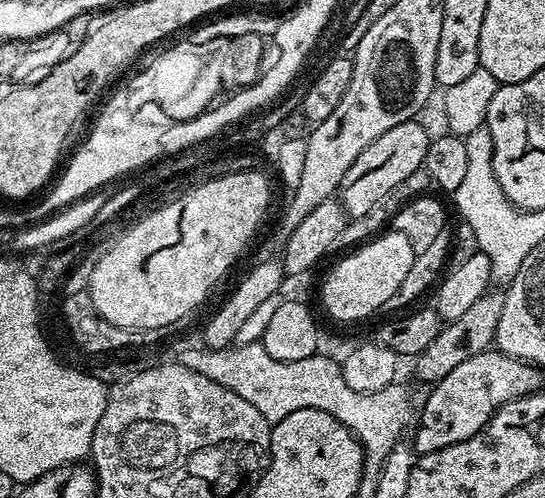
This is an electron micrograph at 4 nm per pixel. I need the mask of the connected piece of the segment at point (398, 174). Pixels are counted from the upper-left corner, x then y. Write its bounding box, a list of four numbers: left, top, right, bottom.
[338,119,430,219]

